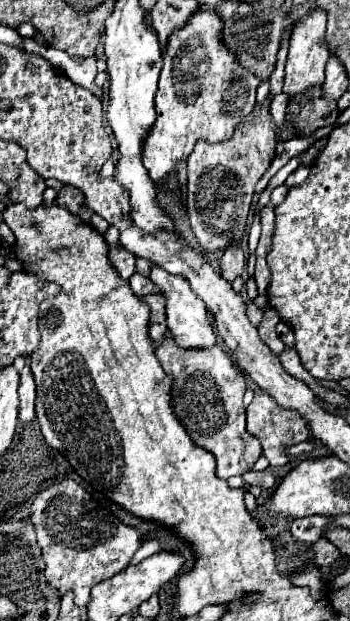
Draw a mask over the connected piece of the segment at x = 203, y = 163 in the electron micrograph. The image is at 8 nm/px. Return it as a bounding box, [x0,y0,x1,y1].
[187,103,275,251]

